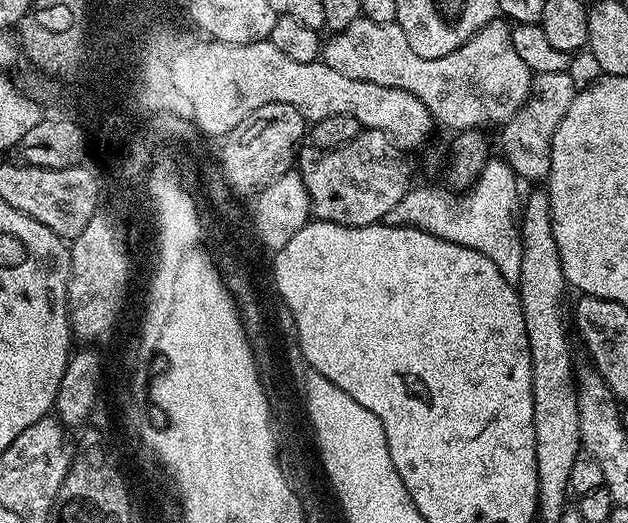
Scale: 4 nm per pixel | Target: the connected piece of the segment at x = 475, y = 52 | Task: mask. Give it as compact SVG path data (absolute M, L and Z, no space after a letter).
M363 18L350 22L341 32L331 33L322 44L322 62L330 66L330 70L338 70L338 74L346 74L346 78L358 78L362 82L374 82L377 86L394 86L398 90L406 90L426 106L437 125L445 124L455 130L480 130L483 124L503 126L524 103L532 90L534 73L522 62L521 55L511 44L512 28L504 18L492 20L482 26L480 32L472 37L458 50L446 54L442 58L422 58L422 54L414 54L410 50L410 42L406 42L406 34L397 24L386 22L370 22Z

